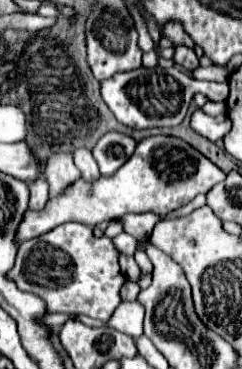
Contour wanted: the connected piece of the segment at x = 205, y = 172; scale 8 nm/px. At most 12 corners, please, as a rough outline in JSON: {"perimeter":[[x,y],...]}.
{"perimeter":[[148,135],[112,177],[78,179],[18,241],[56,225],[158,213],[226,173],[184,139]]}

